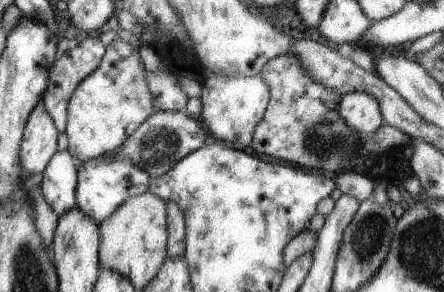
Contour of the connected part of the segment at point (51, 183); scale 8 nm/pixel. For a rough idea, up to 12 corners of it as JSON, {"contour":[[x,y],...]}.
{"contour":[[57,151],[40,173],[42,197],[60,217],[76,205],[77,165]]}

